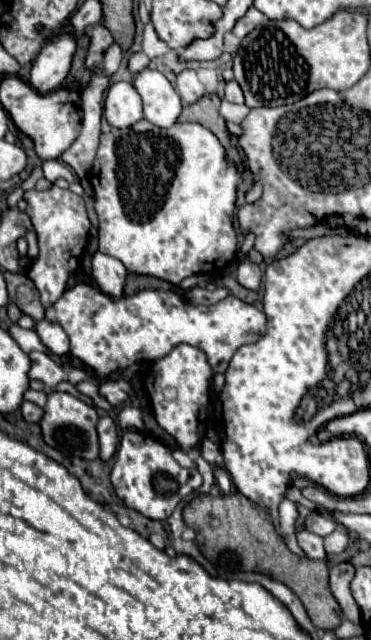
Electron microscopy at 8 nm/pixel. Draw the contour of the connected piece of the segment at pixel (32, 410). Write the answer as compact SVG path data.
M22 402L20 412L22 412L22 418L24 418L26 422L38 422L38 420L42 418L42 408L38 408L38 406L32 404L32 402Z

